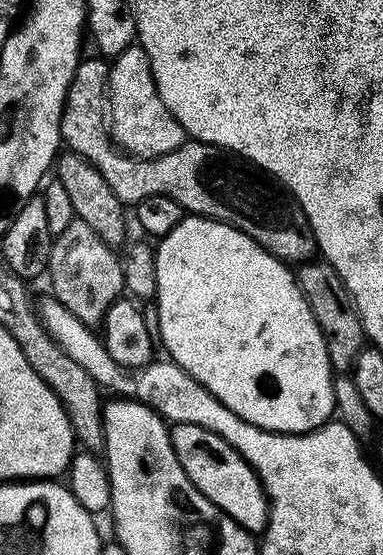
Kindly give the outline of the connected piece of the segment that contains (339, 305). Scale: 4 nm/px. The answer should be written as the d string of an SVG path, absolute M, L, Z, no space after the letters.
M305 261L295 268L296 283L310 305L310 313L314 313L314 321L318 321L318 329L322 329L333 372L348 375L354 369L358 353L366 346L364 323L356 312L356 302L352 300L342 277L338 277L338 273L326 261L316 262Z

